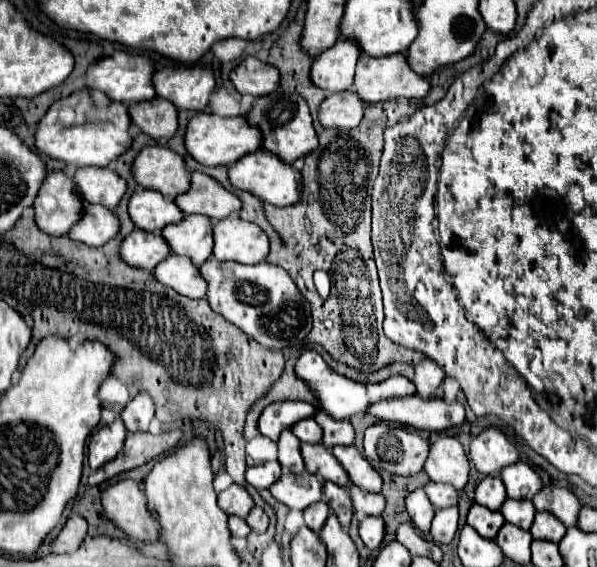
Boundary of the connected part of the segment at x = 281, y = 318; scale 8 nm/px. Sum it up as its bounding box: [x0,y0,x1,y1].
[200,261,312,349]

